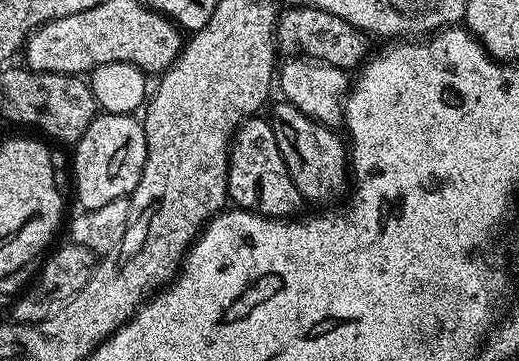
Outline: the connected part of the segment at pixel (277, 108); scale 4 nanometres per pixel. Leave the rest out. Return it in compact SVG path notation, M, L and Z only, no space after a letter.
M286 102L270 105L271 129L277 138L277 150L281 150L281 158L285 158L285 166L289 170L289 178L293 178L293 186L301 193L304 201L335 200L347 192L349 181L349 148L344 137L338 136L334 127L309 118L297 106Z

